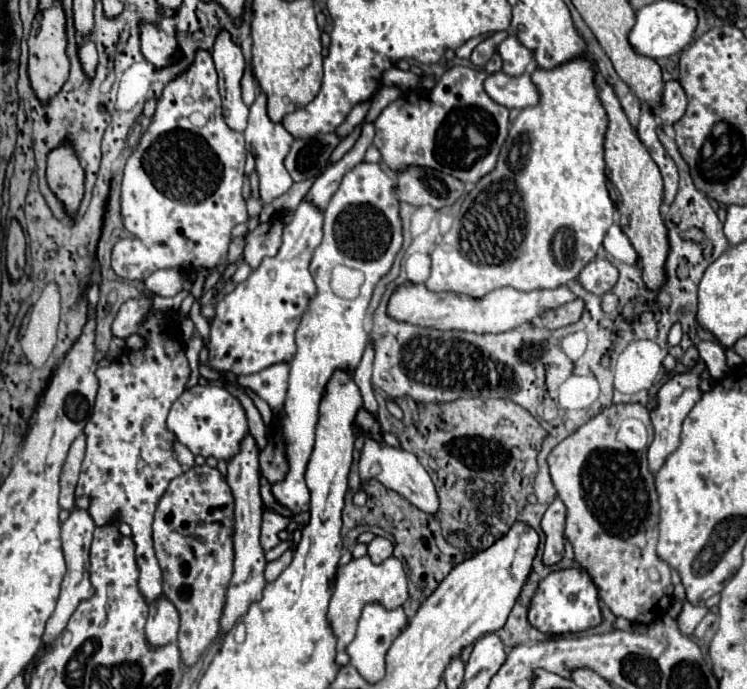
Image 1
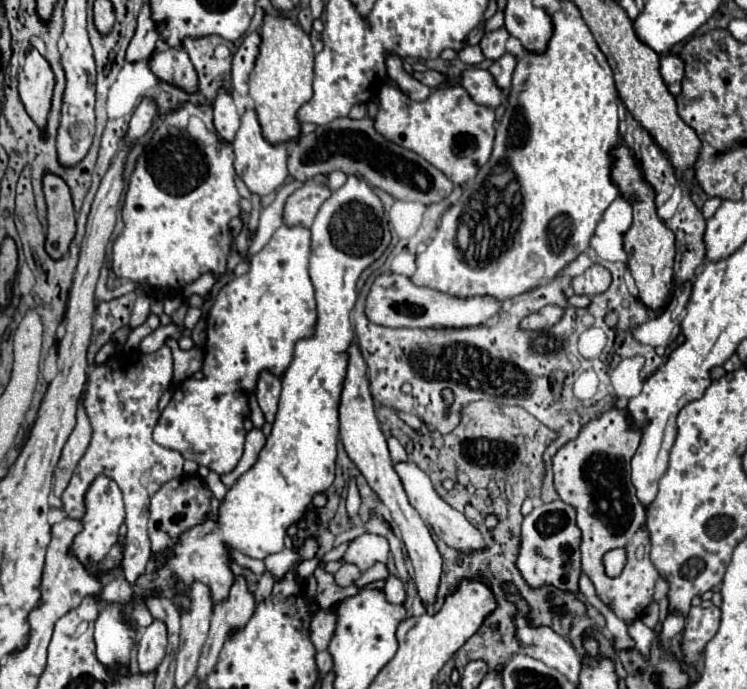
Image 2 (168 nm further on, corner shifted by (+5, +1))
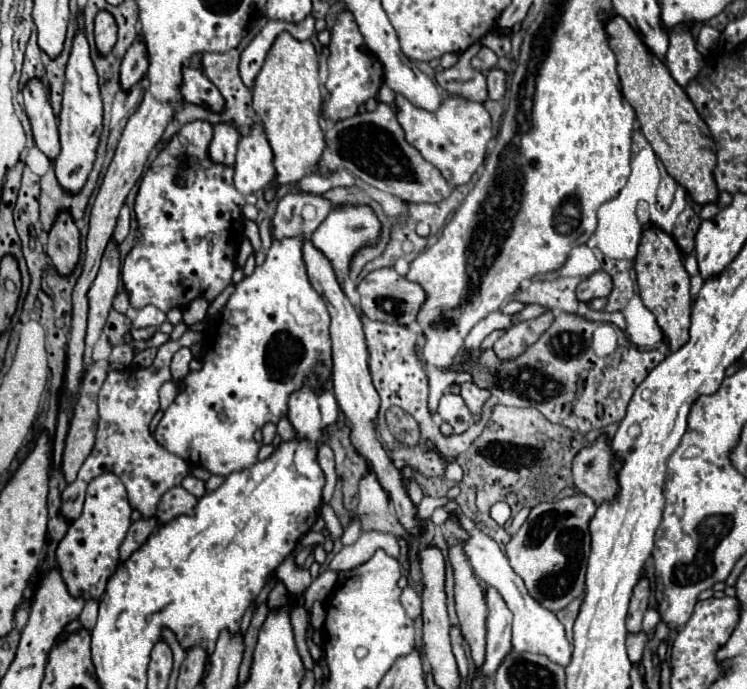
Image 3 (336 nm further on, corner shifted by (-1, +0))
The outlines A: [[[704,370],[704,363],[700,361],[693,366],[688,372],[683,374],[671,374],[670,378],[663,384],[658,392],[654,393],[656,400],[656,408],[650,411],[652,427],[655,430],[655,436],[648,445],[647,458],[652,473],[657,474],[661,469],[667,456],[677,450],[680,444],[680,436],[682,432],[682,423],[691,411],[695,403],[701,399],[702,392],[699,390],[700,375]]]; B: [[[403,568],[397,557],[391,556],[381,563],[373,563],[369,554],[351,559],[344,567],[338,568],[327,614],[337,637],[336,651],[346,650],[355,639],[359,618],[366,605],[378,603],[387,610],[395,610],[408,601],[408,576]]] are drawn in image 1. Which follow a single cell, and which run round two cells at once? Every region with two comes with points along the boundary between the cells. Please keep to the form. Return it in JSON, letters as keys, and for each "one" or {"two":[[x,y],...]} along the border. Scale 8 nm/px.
{"A":"one","B":"one"}

